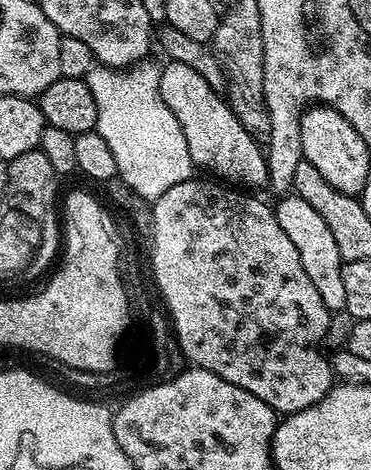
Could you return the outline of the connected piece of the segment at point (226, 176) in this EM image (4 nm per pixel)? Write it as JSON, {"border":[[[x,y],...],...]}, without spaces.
{"border":[[[171,60],[166,65],[161,68],[159,91],[167,107],[178,116],[186,133],[193,164],[216,173],[215,176],[225,182],[252,191],[264,189],[269,181],[267,156],[261,144],[260,147],[257,144],[257,138],[238,121],[231,104],[190,65]]]}

